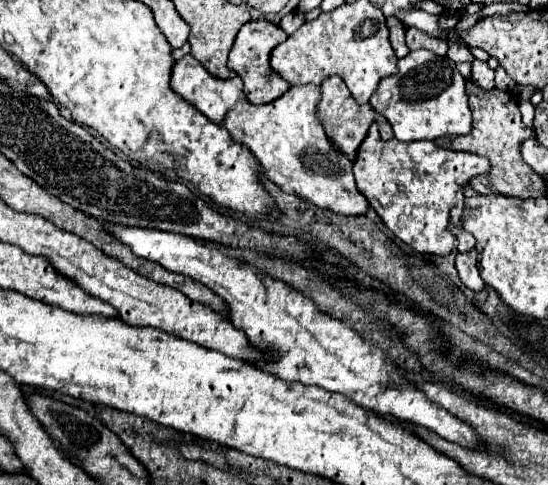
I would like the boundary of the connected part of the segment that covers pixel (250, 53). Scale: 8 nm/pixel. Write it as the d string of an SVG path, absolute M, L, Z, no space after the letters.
M259 19L259 21L249 21L245 27L241 27L235 43L233 43L233 51L229 53L229 69L233 69L241 79L243 79L243 93L247 97L247 101L255 103L255 105L263 105L269 101L279 99L291 85L277 73L273 71L273 67L269 65L269 53L281 43L285 41L287 35L281 27Z

